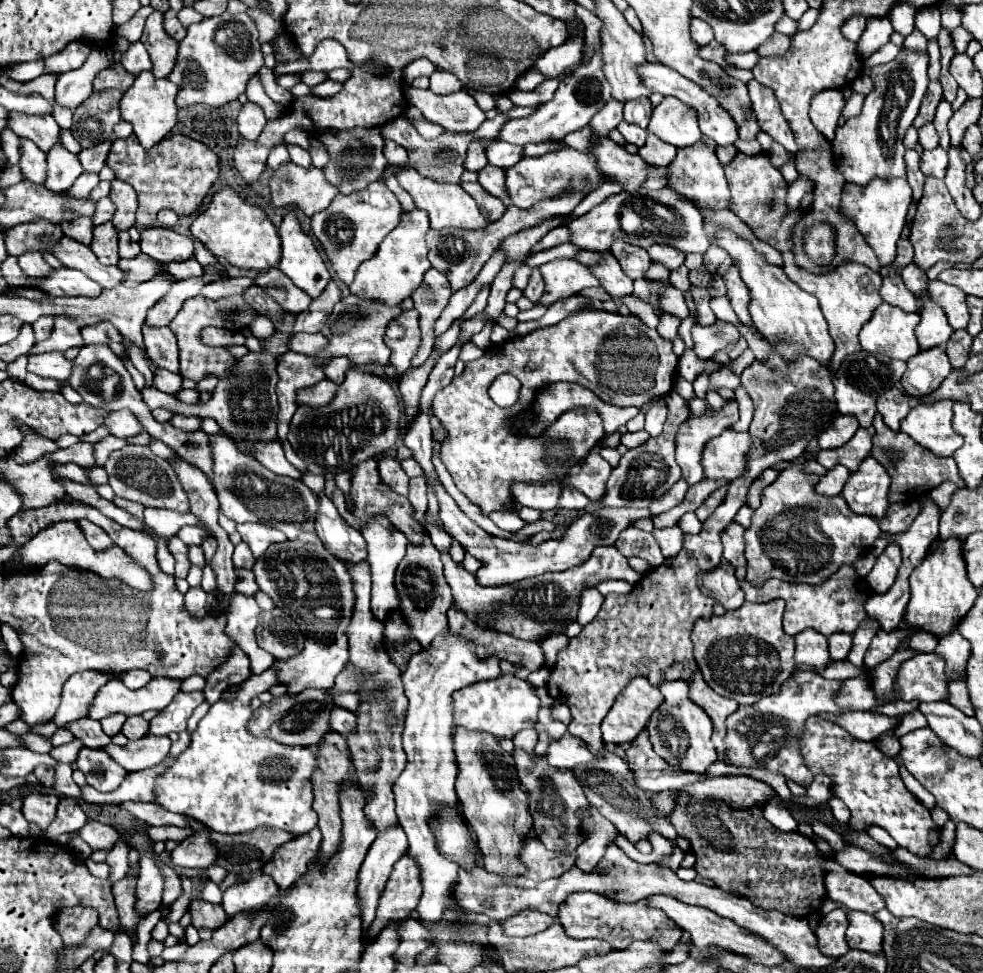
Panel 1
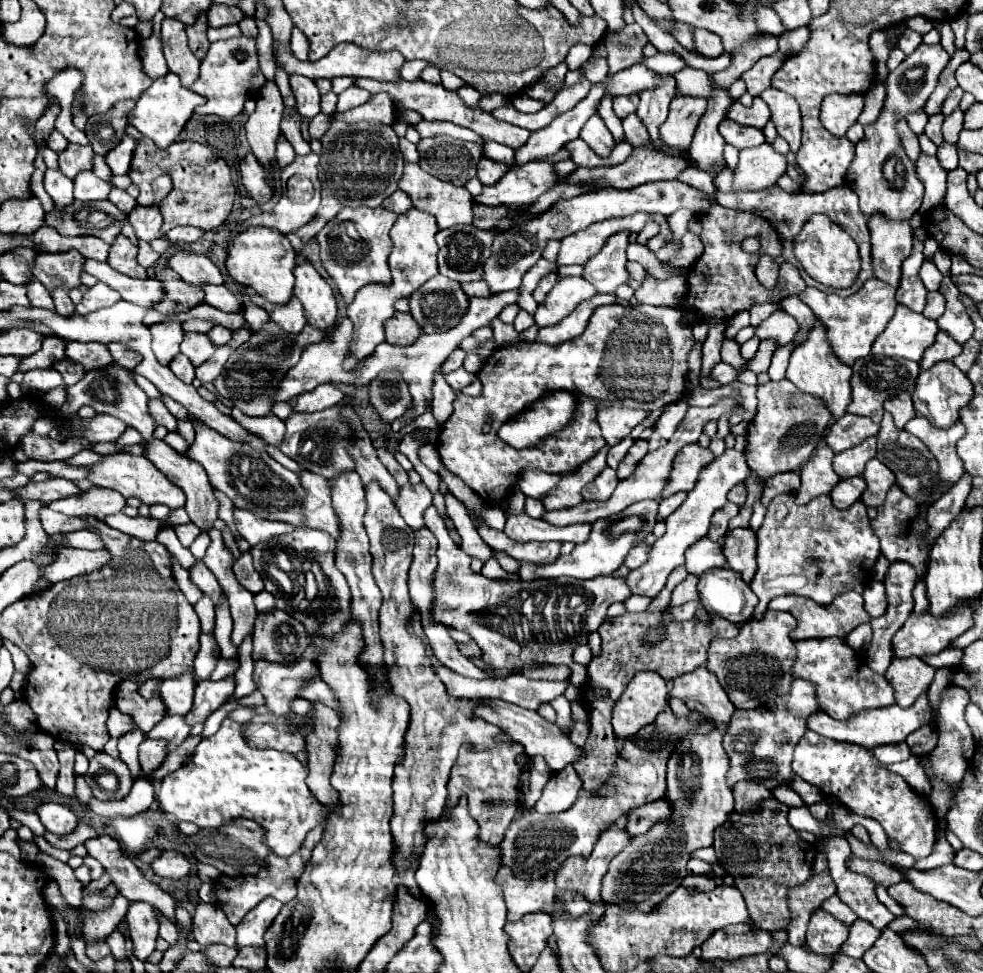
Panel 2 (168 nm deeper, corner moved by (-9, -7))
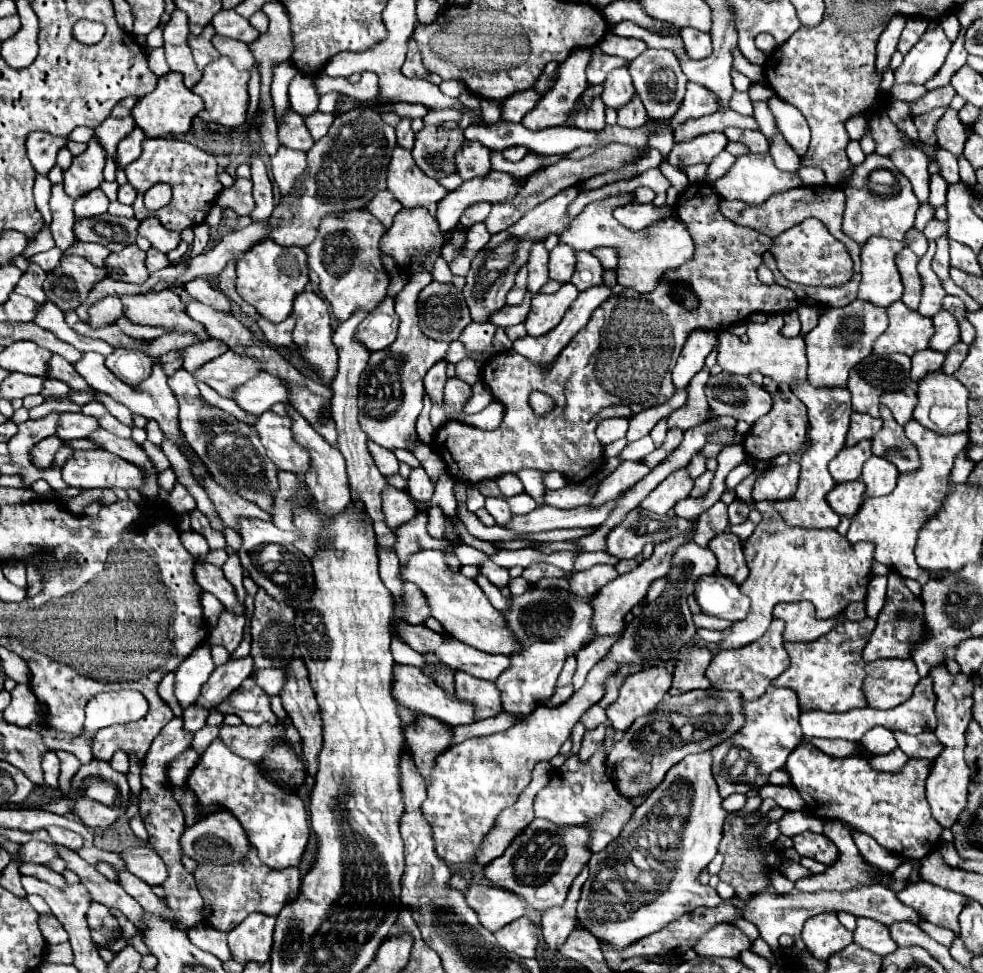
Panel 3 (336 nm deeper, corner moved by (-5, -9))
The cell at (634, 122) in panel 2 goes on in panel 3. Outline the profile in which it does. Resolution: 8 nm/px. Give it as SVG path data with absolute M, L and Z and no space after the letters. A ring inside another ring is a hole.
M635 95L631 103L627 103L627 107L621 107L617 111L617 125L619 127L641 127L643 123L647 123L647 113L643 111L643 103Z

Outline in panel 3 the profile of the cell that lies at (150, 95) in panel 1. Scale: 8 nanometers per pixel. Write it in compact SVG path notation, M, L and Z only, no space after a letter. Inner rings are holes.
M171 71L159 79L159 83L157 83L155 91L151 91L151 95L145 95L137 101L131 115L133 115L135 125L141 127L147 137L173 137L173 135L187 133L191 127L191 119L201 109L203 109L203 99L199 99L195 93L191 93L183 85L183 75Z

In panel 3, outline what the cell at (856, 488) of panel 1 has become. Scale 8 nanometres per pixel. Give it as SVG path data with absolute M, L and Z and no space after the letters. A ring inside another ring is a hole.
M873 455L871 459L867 459L861 475L861 481L867 487L865 497L879 497L893 491L897 477L899 477L899 471L891 463Z

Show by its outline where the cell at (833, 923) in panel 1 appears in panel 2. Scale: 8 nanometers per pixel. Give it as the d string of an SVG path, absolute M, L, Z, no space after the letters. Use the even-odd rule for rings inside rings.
M857 919L851 925L849 937L847 941L841 945L841 951L849 957L863 957L863 953L875 943L875 939L879 939L879 929L875 929L869 921Z

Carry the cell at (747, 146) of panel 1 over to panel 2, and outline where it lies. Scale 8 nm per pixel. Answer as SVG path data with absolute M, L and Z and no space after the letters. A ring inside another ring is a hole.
M769 143L743 149L739 163L733 169L733 189L737 191L761 191L777 183L787 173L787 159L779 155Z

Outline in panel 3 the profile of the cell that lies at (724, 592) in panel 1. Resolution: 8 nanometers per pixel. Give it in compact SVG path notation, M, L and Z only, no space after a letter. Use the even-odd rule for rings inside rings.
M703 575L695 583L695 599L703 613L727 619L731 623L743 621L749 613L751 601L741 593L739 585L725 575Z

